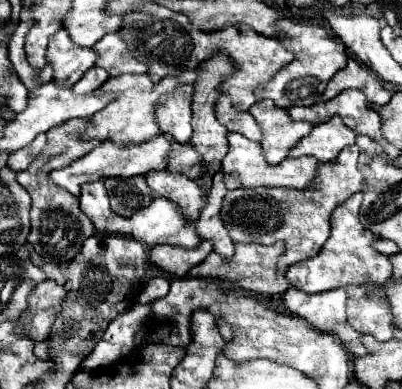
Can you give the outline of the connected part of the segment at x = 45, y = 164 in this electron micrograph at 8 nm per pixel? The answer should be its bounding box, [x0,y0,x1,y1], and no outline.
[18,119,100,265]

